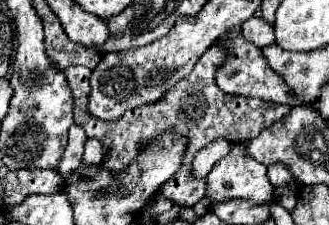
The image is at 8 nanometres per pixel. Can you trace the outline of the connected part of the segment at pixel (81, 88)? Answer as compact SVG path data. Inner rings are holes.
M224 43L212 45L196 63L192 69L192 75L186 75L164 95L164 99L158 99L156 103L148 103L144 107L138 107L136 111L126 111L118 121L102 121L96 119L94 115L88 115L88 95L90 95L90 69L88 67L68 67L64 69L68 85L74 93L74 123L78 123L88 137L94 137L102 143L104 149L104 159L102 165L112 173L118 175L130 167L130 163L136 161L144 145L150 145L158 141L164 133L178 133L186 137L186 165L180 167L180 171L174 175L174 179L168 179L166 183L160 185L160 189L154 193L156 197L164 197L178 207L192 207L196 201L204 197L206 191L206 181L204 179L194 179L190 173L190 163L196 155L198 149L208 145L210 141L224 137L230 143L244 143L248 139L254 139L262 129L270 127L272 123L284 119L290 113L288 105L280 103L268 103L262 99L254 97L244 97L244 95L228 95L220 91L216 85L216 71L222 67L224 59L228 57L228 49Z

